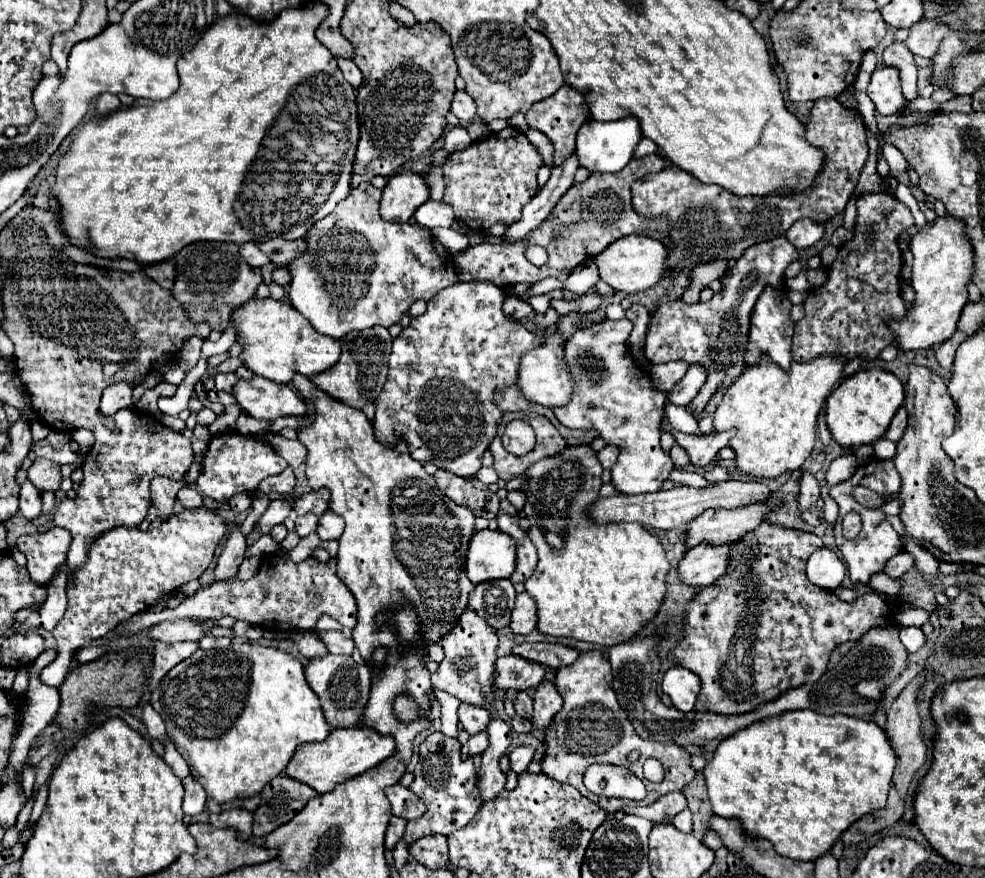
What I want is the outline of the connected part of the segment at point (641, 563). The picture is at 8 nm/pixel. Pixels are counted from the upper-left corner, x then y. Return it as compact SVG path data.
M565 446L563 452L537 460L525 472L527 476L523 488L527 488L527 502L523 506L523 512L531 522L527 536L539 552L539 564L533 576L525 582L525 590L537 602L537 628L543 634L577 638L601 646L625 642L657 614L659 602L663 600L665 576L669 572L669 562L665 558L663 546L639 522L595 524L589 518L587 508L599 498L599 490L603 486L603 468L591 446Z

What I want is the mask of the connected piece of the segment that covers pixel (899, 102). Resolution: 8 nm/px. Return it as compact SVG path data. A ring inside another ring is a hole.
M881 66L871 74L871 82L867 88L867 96L875 102L877 112L883 116L895 114L903 110L905 98L901 94L899 72L893 66Z

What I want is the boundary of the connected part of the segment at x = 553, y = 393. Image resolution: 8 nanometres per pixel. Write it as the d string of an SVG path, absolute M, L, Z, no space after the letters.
M551 334L549 336L549 342L545 346L539 346L535 350L529 350L523 358L521 358L521 364L519 364L519 380L517 380L517 386L521 390L521 394L533 402L533 404L541 404L541 406L547 406L547 408L553 408L553 406L559 406L559 404L565 404L569 400L569 394L573 390L573 382L569 378L569 372L567 372L567 366L563 362L563 344L565 340L559 336L559 334Z

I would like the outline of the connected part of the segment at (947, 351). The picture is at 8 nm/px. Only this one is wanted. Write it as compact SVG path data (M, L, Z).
M957 330L949 340L945 340L941 346L935 348L935 356L939 360L939 364L945 368L945 370L951 370L951 364L953 364L953 358L955 358L955 350L957 346L967 338L965 332Z

